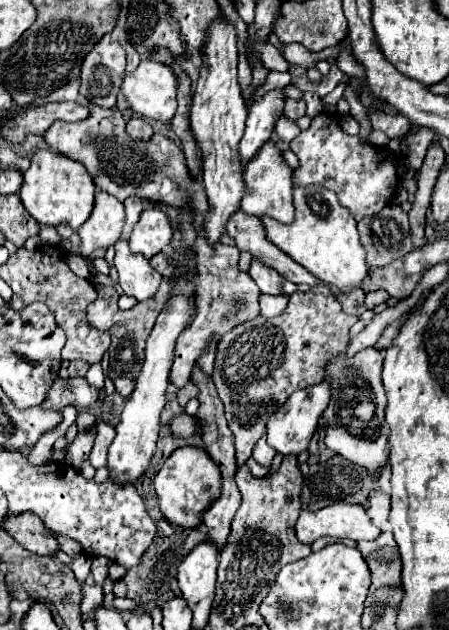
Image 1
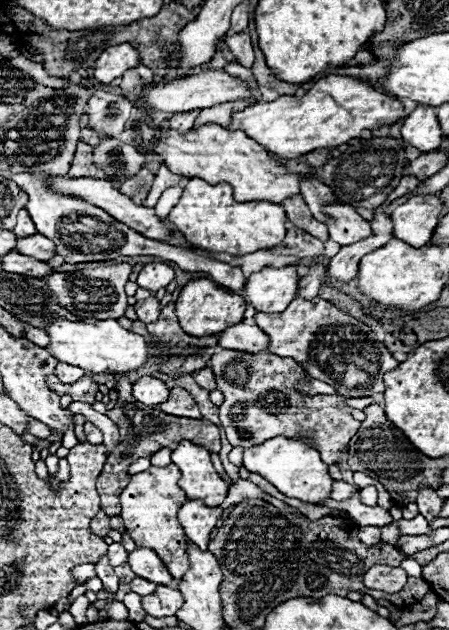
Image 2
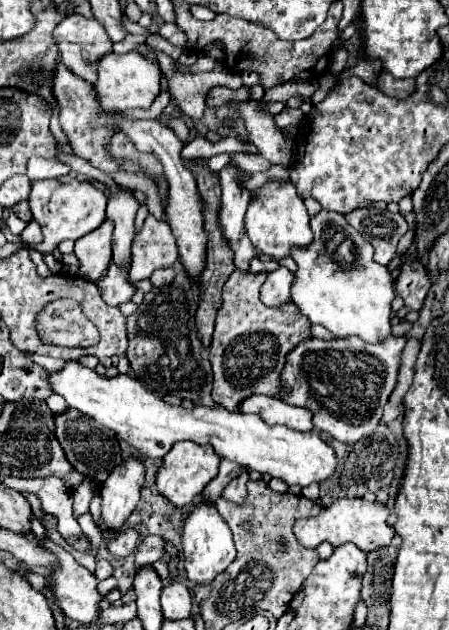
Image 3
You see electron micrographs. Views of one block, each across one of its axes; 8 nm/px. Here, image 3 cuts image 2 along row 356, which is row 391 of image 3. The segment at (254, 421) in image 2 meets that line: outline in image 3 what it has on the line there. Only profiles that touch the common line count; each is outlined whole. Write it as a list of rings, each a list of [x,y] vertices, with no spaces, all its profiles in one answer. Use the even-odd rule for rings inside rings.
[[[232,272],[224,284],[222,306],[214,322],[214,338],[210,344],[210,364],[214,372],[212,398],[230,412],[238,412],[238,402],[250,394],[276,398],[282,390],[280,376],[286,366],[286,354],[298,346],[298,342],[312,338],[310,322],[306,322],[298,306],[290,302],[286,306],[268,308],[260,302],[262,280],[266,280],[266,272]]]

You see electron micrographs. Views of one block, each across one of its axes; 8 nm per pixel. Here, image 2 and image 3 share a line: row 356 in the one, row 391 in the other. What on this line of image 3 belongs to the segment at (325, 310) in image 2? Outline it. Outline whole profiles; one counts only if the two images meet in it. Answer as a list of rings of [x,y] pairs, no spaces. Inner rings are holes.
[[[358,336],[300,342],[290,354],[282,372],[282,382],[288,394],[282,400],[294,406],[304,406],[314,414],[314,426],[334,440],[354,444],[372,434],[382,418],[382,410],[398,384],[400,356],[408,338],[394,336],[370,344]]]

